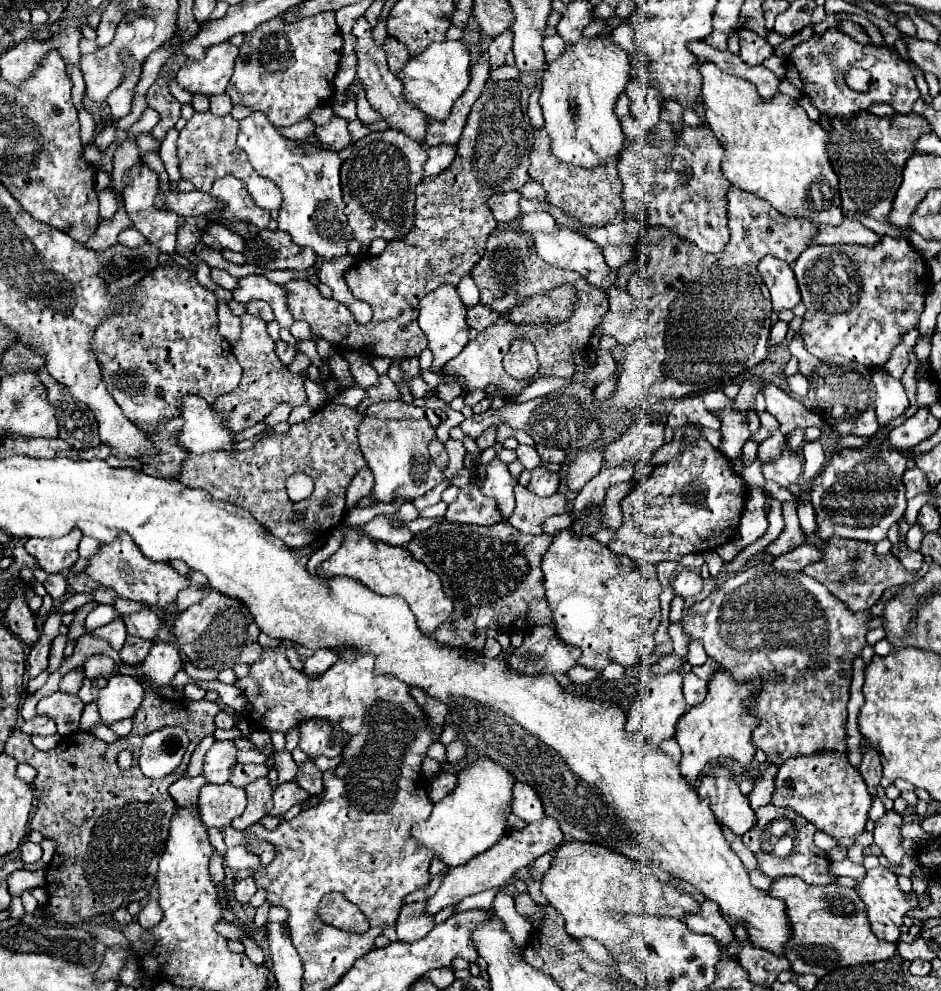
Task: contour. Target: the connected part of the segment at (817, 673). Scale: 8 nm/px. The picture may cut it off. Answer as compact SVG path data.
M754 564L728 576L706 600L688 608L682 628L692 640L700 640L708 658L736 684L760 680L762 688L754 692L752 706L746 712L758 720L752 732L752 744L768 756L772 764L784 764L788 758L812 756L822 750L846 750L846 702L852 680L852 662L866 646L868 612L852 614L826 586L802 572L774 570L770 564Z

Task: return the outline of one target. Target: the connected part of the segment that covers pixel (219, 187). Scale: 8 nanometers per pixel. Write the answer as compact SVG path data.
M224 176L224 178L216 180L210 194L226 204L222 218L226 218L228 222L230 220L248 220L262 230L270 222L270 212L256 206L256 202L250 198L250 194L246 190L246 184L234 176Z

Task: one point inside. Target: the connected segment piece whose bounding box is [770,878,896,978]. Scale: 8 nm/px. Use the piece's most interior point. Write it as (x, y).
(830, 929)

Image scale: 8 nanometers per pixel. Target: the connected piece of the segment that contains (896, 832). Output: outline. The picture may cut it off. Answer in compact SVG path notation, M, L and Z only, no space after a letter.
M886 810L886 814L876 822L874 828L874 842L882 848L884 858L892 864L900 864L904 858L900 826L902 826L902 816L896 814L894 810Z

